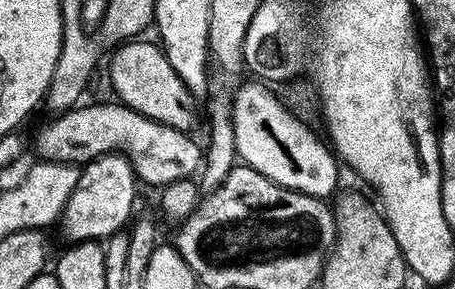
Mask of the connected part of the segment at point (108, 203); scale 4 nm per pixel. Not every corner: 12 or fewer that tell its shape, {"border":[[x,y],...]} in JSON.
{"border":[[121,152],[81,166],[60,218],[67,242],[131,220],[136,176]]}

